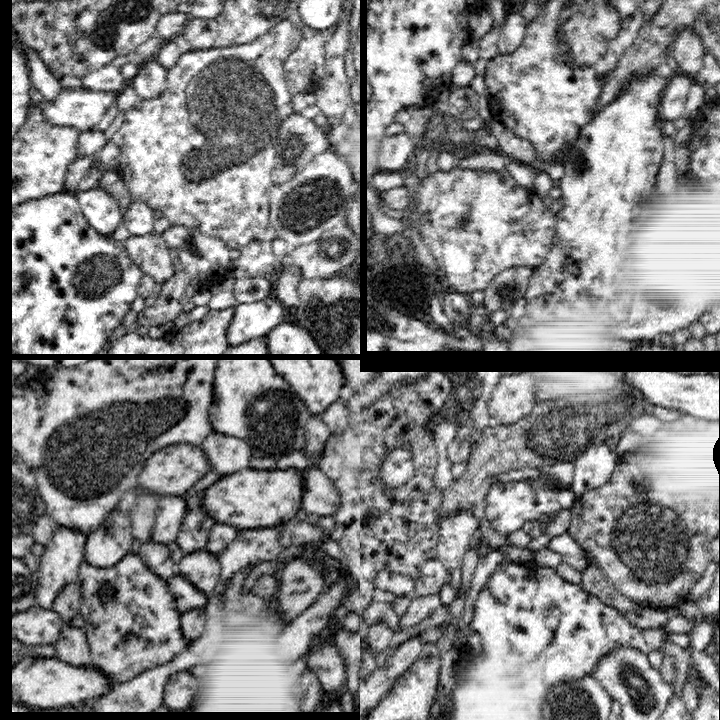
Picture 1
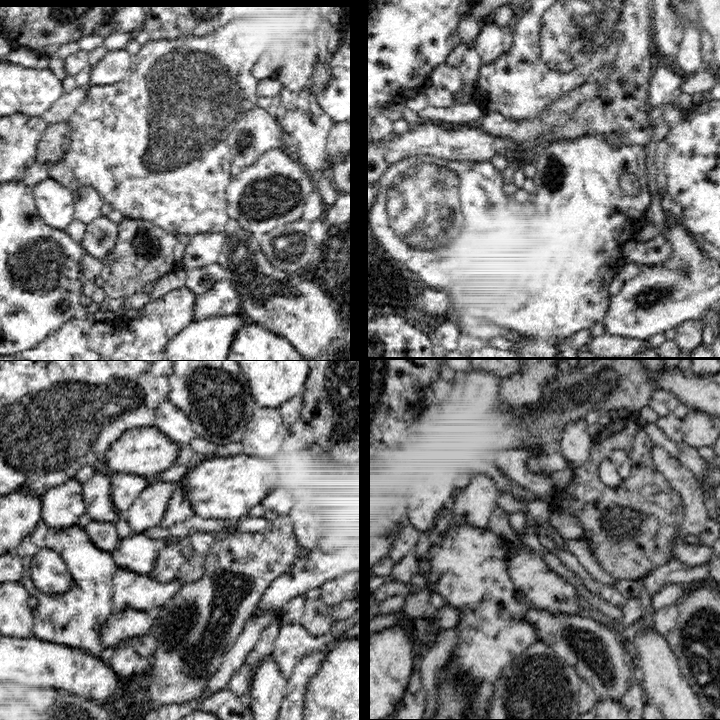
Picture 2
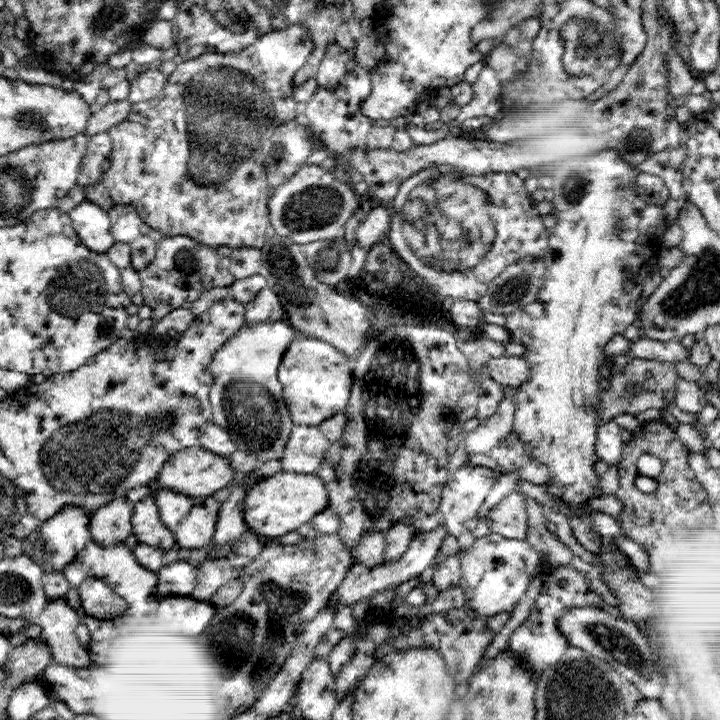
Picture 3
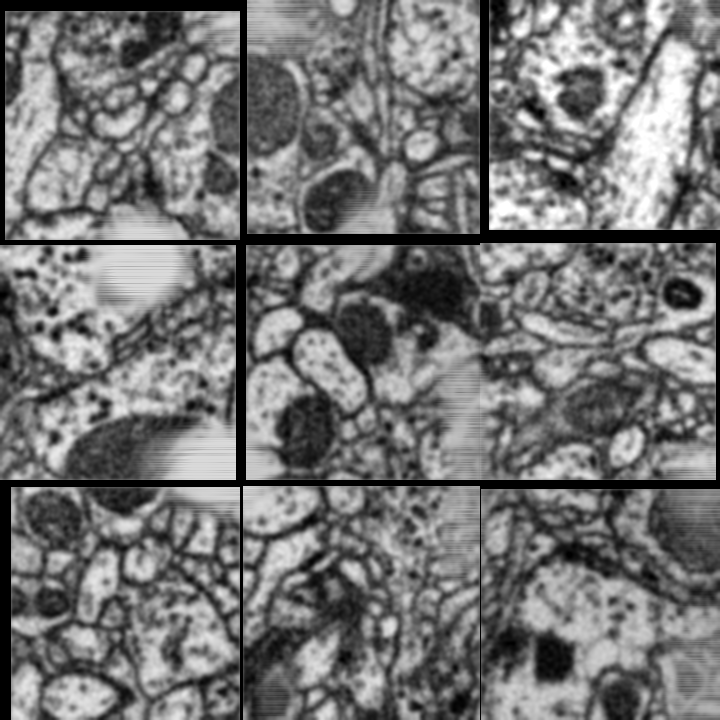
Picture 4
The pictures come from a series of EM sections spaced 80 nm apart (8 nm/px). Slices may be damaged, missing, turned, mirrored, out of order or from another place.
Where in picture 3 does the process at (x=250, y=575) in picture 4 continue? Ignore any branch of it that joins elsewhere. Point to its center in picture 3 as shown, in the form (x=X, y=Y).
(x=180, y=579)

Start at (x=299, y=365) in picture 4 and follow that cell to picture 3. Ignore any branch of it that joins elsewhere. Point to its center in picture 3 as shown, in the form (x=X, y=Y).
(x=315, y=378)

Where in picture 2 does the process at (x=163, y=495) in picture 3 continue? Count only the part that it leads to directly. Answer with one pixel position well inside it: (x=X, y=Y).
(x=125, y=489)

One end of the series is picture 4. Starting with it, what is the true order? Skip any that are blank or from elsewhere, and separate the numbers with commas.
4, 1, 2, 3

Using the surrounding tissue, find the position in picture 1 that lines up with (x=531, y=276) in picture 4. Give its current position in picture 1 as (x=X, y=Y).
(x=505, y=277)

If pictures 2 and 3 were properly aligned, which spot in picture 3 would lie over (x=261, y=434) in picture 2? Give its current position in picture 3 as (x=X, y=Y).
(x=301, y=451)

